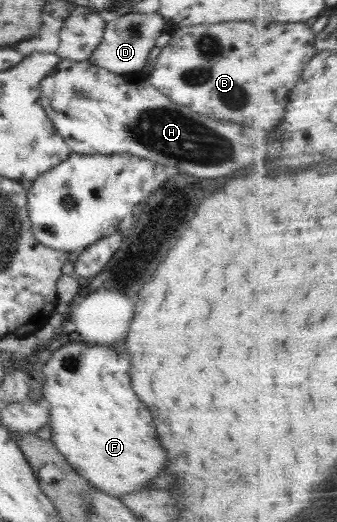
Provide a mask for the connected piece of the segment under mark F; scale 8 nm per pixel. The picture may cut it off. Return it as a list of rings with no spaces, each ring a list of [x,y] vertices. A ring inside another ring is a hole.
[[[73,342],[53,351],[49,361],[42,367],[45,376],[43,395],[49,401],[50,441],[77,474],[86,478],[93,488],[119,499],[125,494],[147,488],[153,478],[163,472],[167,462],[165,448],[153,430],[153,416],[131,388],[129,366],[131,364],[127,356],[117,354],[113,348],[95,348],[91,344]]]

